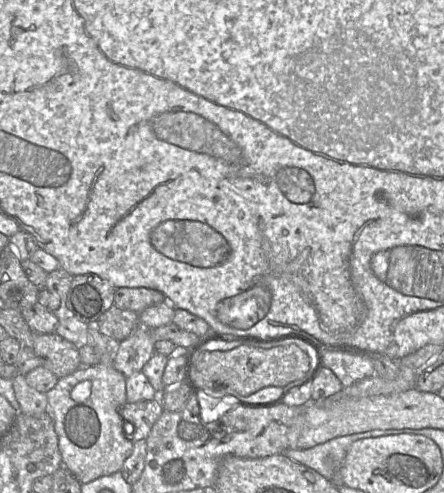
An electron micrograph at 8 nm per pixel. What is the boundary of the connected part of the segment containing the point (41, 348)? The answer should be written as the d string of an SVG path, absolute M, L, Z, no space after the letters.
M56 333L34 334L32 348L41 359L42 366L51 371L59 379L74 373L81 365L79 347Z

